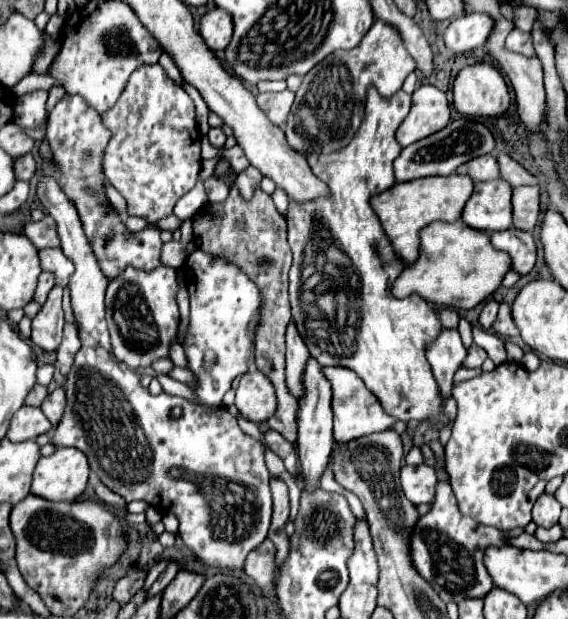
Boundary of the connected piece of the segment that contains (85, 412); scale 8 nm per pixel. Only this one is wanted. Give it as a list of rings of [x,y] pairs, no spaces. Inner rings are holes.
[[[51,177],[39,181],[37,193],[45,211],[57,223],[57,235],[65,257],[71,259],[75,265],[75,273],[69,277],[67,287],[71,293],[75,325],[79,329],[81,339],[81,349],[77,351],[75,363],[67,373],[65,413],[51,435],[51,443],[55,447],[81,449],[87,455],[91,471],[97,475],[97,479],[107,485],[113,493],[121,495],[127,503],[139,499],[155,507],[163,515],[173,513],[179,521],[179,535],[183,543],[203,565],[211,569],[243,569],[247,553],[265,541],[273,511],[271,491],[267,483],[267,467],[263,459],[263,445],[257,439],[245,435],[239,429],[237,419],[223,407],[193,405],[181,397],[171,397],[167,393],[161,393],[157,397],[149,395],[149,391],[139,385],[139,377],[135,375],[135,371],[127,365],[121,365],[113,357],[109,331],[105,323],[107,281],[93,257],[93,249],[89,249],[89,241],[81,229],[77,211],[73,209],[73,203],[65,197],[65,193],[59,189],[57,181]],[[173,407],[183,409],[183,415],[177,421],[169,419],[169,411]]]

